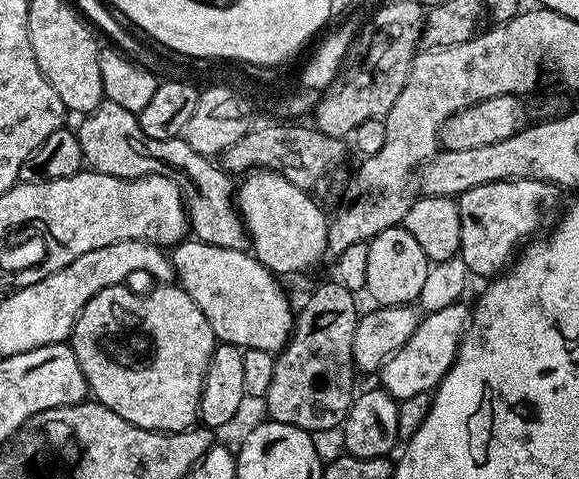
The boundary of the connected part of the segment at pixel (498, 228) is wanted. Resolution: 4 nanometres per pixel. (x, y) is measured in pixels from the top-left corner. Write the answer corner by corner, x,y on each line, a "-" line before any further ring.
511,178
490,184
478,184
478,188
470,188
470,192
458,195
458,216
462,220
462,244
458,257
466,264
469,275
476,277
477,274
483,280
497,277
517,257
525,243
551,231
562,217
559,193
561,191
550,182
540,182
537,178

